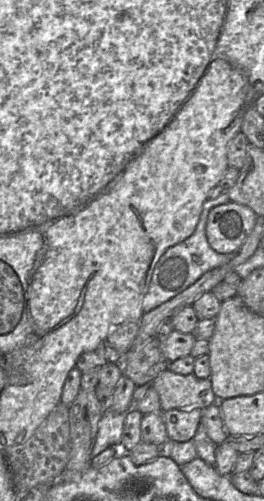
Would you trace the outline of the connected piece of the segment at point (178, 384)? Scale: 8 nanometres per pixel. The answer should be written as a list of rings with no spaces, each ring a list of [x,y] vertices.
[[[166,369],[152,381],[152,388],[159,394],[162,412],[204,409],[219,401],[213,392],[211,380],[200,379],[193,373],[181,375]]]

